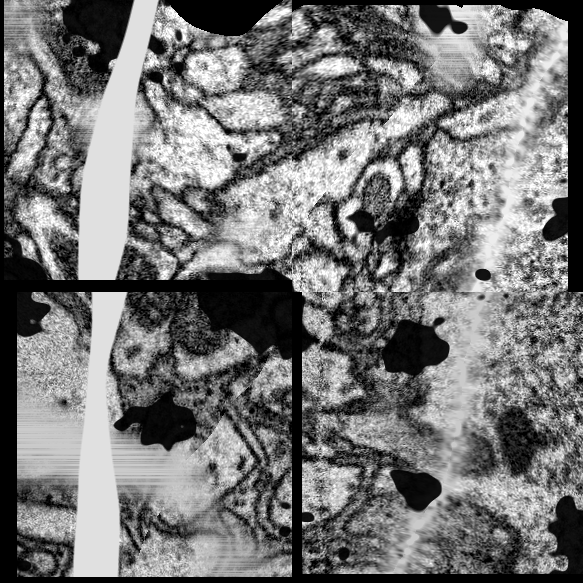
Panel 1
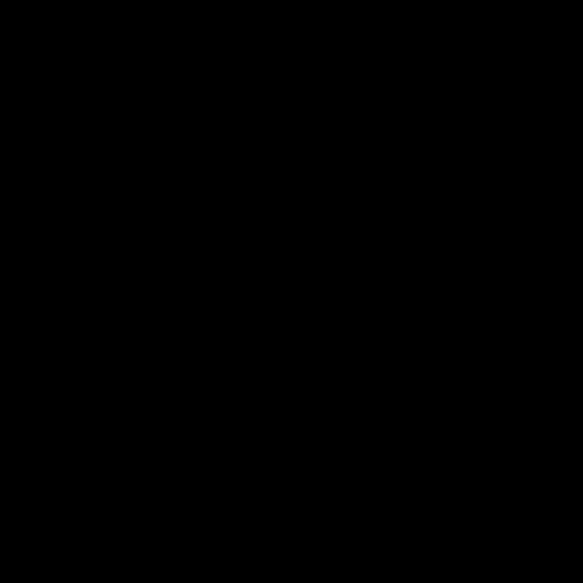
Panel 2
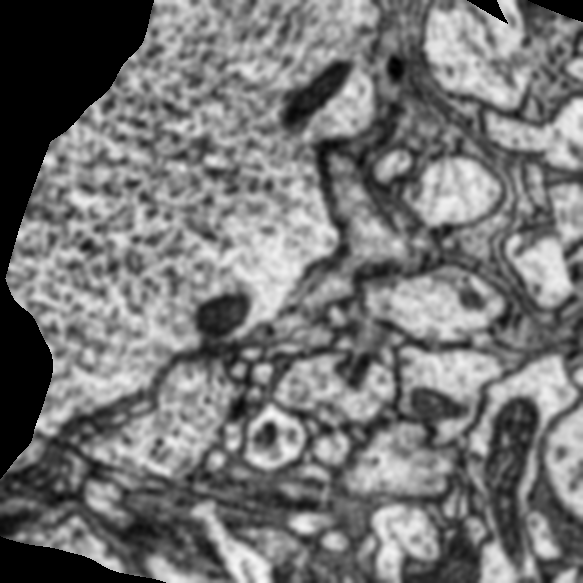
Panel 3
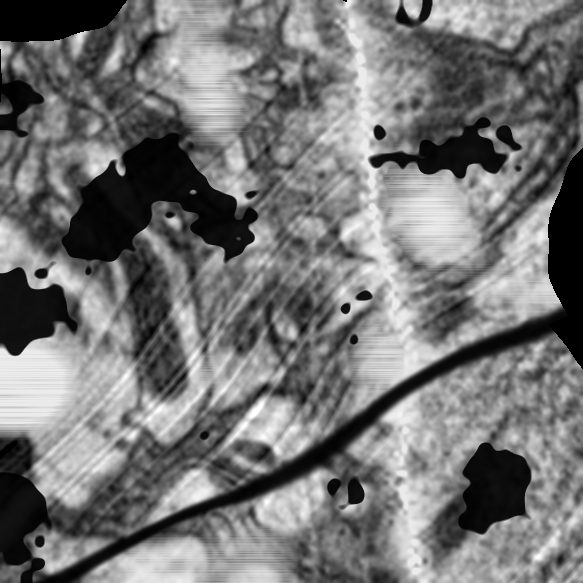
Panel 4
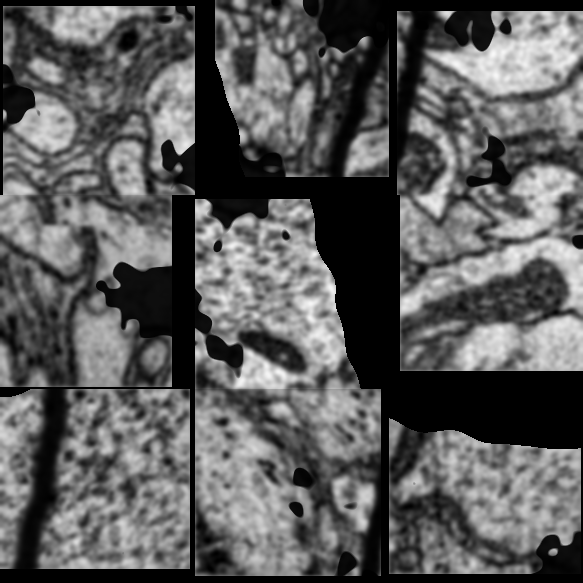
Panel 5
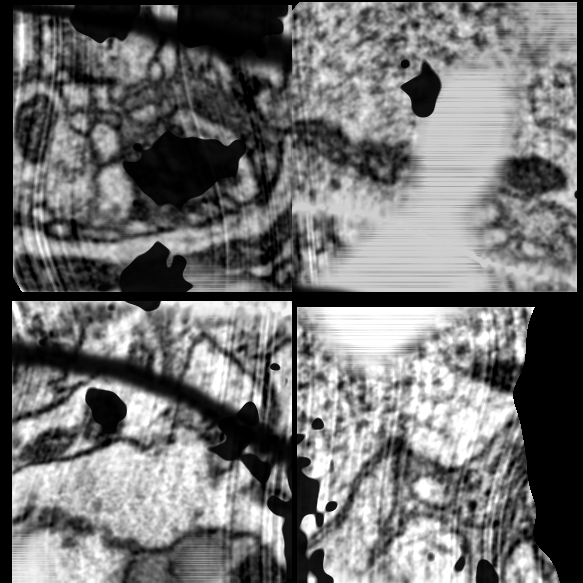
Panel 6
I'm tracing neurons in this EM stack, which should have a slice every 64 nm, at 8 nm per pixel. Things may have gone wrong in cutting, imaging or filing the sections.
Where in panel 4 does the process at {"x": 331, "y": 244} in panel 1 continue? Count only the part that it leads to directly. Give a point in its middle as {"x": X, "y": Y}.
{"x": 305, "y": 228}

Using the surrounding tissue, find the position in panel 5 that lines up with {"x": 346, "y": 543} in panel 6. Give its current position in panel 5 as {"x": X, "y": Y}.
{"x": 555, "y": 117}

